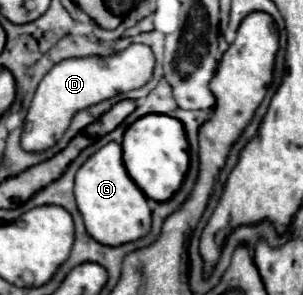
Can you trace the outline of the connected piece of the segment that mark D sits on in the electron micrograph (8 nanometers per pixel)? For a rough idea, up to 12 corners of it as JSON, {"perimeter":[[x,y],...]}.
{"perimeter":[[145,44],[61,60],[39,82],[21,146],[51,148],[71,118],[151,80]]}

